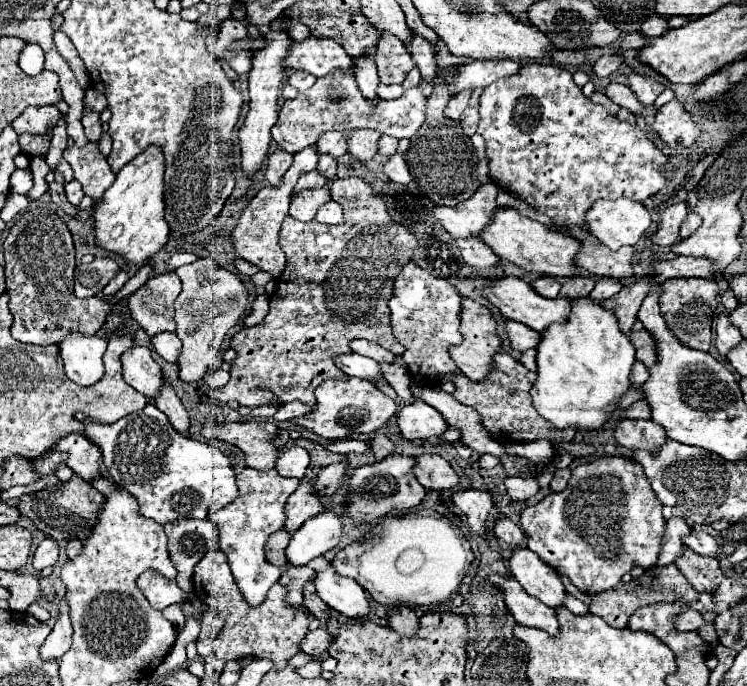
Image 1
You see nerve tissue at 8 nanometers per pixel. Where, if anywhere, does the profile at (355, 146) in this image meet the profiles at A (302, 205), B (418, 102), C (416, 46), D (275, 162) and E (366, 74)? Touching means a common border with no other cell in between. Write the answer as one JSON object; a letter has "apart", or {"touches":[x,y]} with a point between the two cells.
{"A":"apart","B":{"touches":[365,127]},"C":"apart","D":"apart","E":"apart"}

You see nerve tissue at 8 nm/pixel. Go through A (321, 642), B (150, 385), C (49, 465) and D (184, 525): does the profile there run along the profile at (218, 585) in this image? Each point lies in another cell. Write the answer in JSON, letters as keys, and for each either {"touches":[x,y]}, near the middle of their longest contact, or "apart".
{"A":{"touches":[302,639]},"B":"apart","C":"apart","D":{"touches":[196,564]}}

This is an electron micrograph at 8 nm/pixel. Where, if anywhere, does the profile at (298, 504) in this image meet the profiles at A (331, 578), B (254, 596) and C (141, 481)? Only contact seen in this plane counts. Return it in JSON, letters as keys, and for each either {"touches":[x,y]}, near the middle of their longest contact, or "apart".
{"A":"apart","B":{"touches":[285,502]},"C":"apart"}

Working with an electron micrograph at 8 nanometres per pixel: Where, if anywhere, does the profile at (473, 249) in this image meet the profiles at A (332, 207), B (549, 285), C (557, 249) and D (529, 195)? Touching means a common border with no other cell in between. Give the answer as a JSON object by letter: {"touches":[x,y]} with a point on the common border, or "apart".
{"A":"apart","B":"apart","C":{"touches":[490,248]},"D":"apart"}

